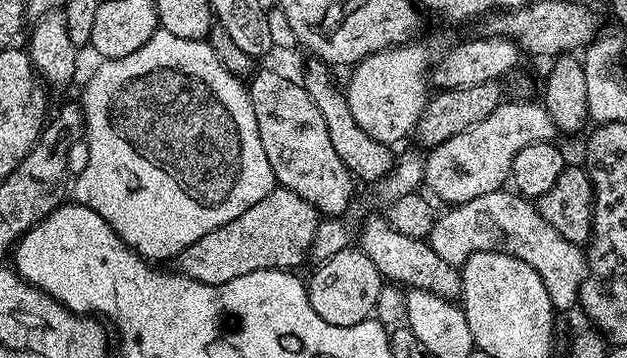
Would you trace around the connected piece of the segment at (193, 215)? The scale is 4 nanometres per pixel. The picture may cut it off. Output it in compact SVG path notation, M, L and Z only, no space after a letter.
M157 31L148 38L140 50L135 50L124 58L102 60L99 68L90 76L86 89L82 92L80 107L86 118L86 165L82 173L75 175L72 180L72 196L77 203L88 206L112 226L112 230L128 247L134 249L139 256L151 262L173 261L185 248L192 246L192 242L204 238L204 234L212 234L224 222L232 222L232 218L240 218L244 210L256 206L260 198L267 196L276 186L272 166L268 166L268 154L264 154L264 146L260 146L260 130L256 130L256 114L252 114L252 102L247 85L239 77L234 76L216 58L216 50L206 40L189 40L176 38L176 34Z

